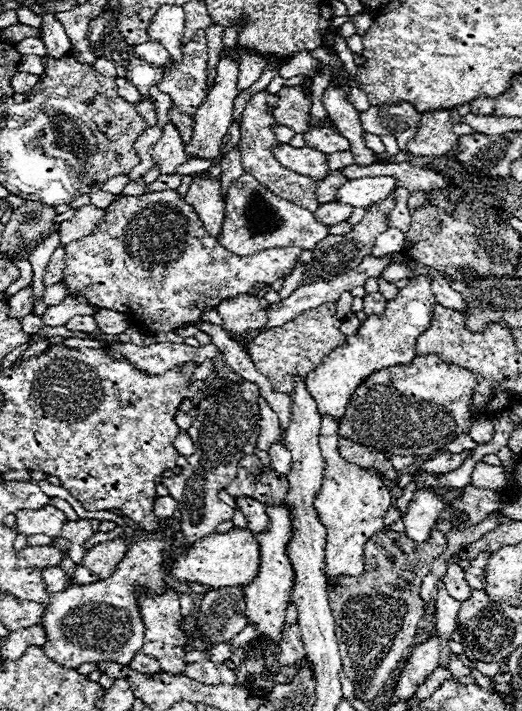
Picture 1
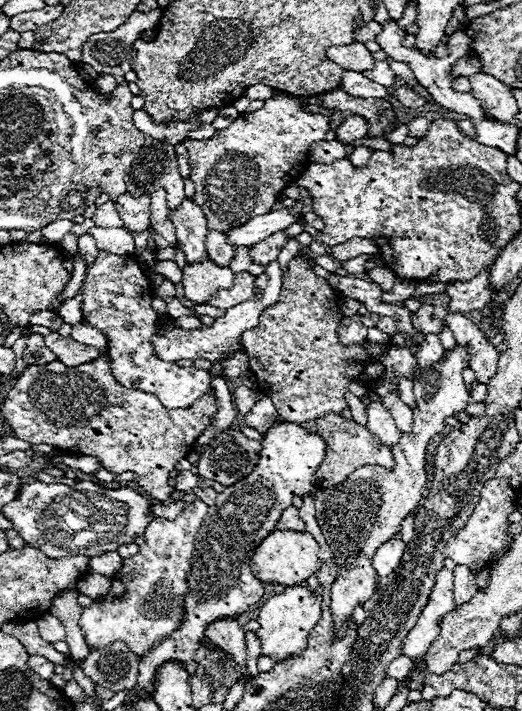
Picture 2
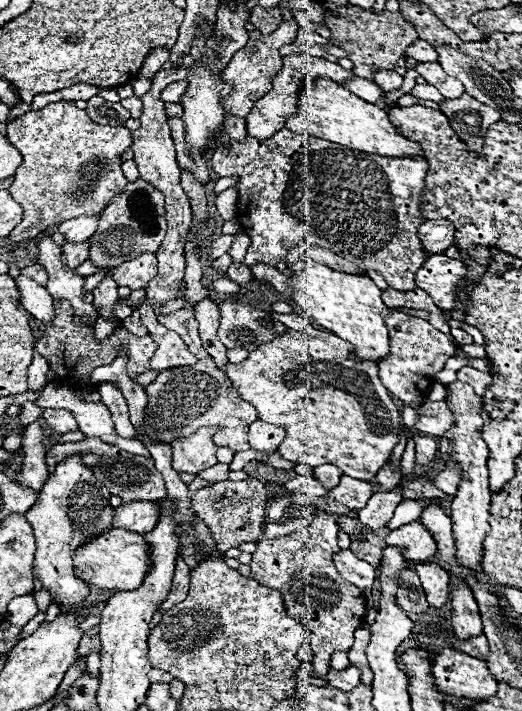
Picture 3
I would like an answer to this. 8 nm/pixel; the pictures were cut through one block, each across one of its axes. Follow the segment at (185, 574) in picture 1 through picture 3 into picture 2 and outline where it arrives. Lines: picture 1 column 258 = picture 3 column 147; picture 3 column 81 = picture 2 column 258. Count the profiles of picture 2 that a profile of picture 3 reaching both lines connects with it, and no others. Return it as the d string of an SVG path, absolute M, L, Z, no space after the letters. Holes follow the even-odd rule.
M274 530L266 540L256 548L252 558L252 572L264 582L278 582L284 586L298 586L306 578L314 576L320 570L318 544L308 532L294 530Z

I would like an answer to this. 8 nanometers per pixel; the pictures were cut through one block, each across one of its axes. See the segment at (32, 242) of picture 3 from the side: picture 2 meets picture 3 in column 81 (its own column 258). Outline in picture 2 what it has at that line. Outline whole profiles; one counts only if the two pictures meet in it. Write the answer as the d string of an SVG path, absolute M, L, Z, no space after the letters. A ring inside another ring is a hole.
M274 92L256 112L244 114L228 128L216 130L208 140L184 140L190 160L190 178L202 184L208 178L208 188L196 188L194 202L204 210L208 230L228 232L272 210L278 194L296 184L298 176L310 162L308 150L314 142L324 140L328 118L304 110L302 98L288 92Z

